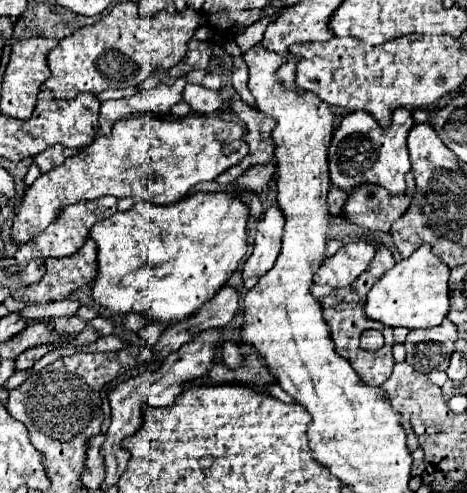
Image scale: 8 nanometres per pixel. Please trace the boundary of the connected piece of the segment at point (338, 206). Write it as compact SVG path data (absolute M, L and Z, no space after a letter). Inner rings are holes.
M332 184L330 192L328 192L328 210L330 210L330 214L332 214L332 216L340 216L340 212L342 212L342 208L344 208L346 198L348 198L348 194L346 194L344 190L340 190L338 186L334 186L334 184Z

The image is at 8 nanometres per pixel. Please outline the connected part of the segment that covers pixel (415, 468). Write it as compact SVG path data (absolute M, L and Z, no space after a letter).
M418 448L416 452L412 452L412 476L422 476L426 464L424 464L424 452Z

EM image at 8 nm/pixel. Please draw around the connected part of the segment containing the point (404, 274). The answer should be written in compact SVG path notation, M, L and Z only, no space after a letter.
M420 246L410 258L396 262L392 270L388 270L368 292L368 300L364 306L364 314L370 320L382 322L390 328L434 328L438 326L448 312L448 276L450 270L442 260L432 256L430 246Z

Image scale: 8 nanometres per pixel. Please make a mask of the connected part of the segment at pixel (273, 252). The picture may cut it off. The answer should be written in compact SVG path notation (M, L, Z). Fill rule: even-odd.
M272 206L264 212L262 220L256 226L256 238L254 238L254 252L244 262L242 278L252 276L264 276L276 262L280 254L280 240L284 230L284 216L278 206Z

